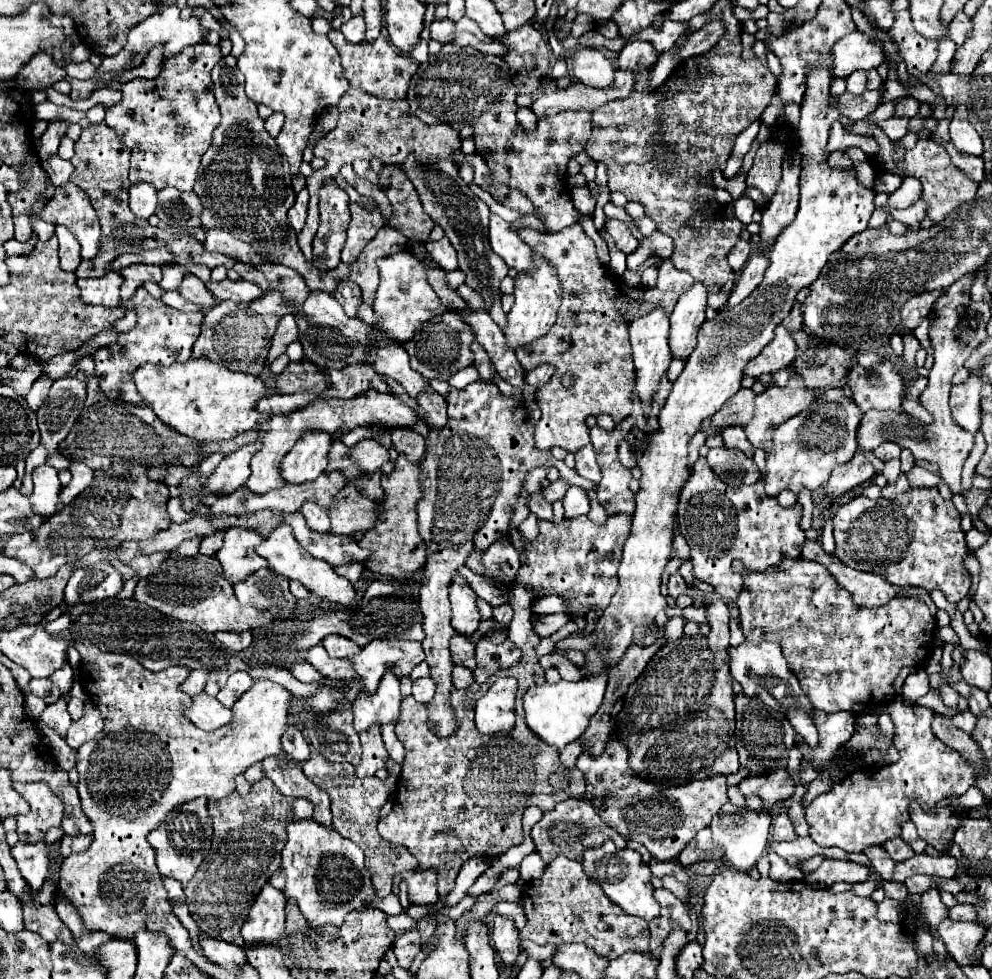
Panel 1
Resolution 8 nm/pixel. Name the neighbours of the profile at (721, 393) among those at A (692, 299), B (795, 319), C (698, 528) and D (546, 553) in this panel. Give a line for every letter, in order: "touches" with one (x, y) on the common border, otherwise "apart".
A: touches (696, 339)
B: touches (789, 313)
C: touches (680, 492)
D: touches (619, 563)

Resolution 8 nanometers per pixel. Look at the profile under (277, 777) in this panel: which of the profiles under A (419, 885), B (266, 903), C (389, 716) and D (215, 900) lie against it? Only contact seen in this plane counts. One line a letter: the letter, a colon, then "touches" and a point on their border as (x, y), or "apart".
A: apart
B: apart
C: apart
D: touches (275, 787)

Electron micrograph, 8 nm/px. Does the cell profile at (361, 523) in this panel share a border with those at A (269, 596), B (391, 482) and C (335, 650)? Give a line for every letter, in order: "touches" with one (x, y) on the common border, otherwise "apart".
A: apart
B: touches (373, 527)
C: apart

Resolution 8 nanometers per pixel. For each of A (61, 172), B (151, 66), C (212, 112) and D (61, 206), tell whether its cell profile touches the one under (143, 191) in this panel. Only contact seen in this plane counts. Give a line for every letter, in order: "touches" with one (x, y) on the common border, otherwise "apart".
A: apart
B: apart
C: touches (146, 183)
D: apart

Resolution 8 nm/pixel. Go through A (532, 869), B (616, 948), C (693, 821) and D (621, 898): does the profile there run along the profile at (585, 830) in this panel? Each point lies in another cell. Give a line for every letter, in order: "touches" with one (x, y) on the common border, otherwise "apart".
A: touches (540, 857)
B: touches (565, 856)
C: touches (600, 816)
D: touches (594, 846)

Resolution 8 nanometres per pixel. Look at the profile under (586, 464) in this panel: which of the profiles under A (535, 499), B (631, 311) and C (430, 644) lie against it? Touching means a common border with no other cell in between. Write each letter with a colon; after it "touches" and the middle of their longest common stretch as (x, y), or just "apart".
A: apart
B: touches (581, 447)
C: touches (584, 477)

